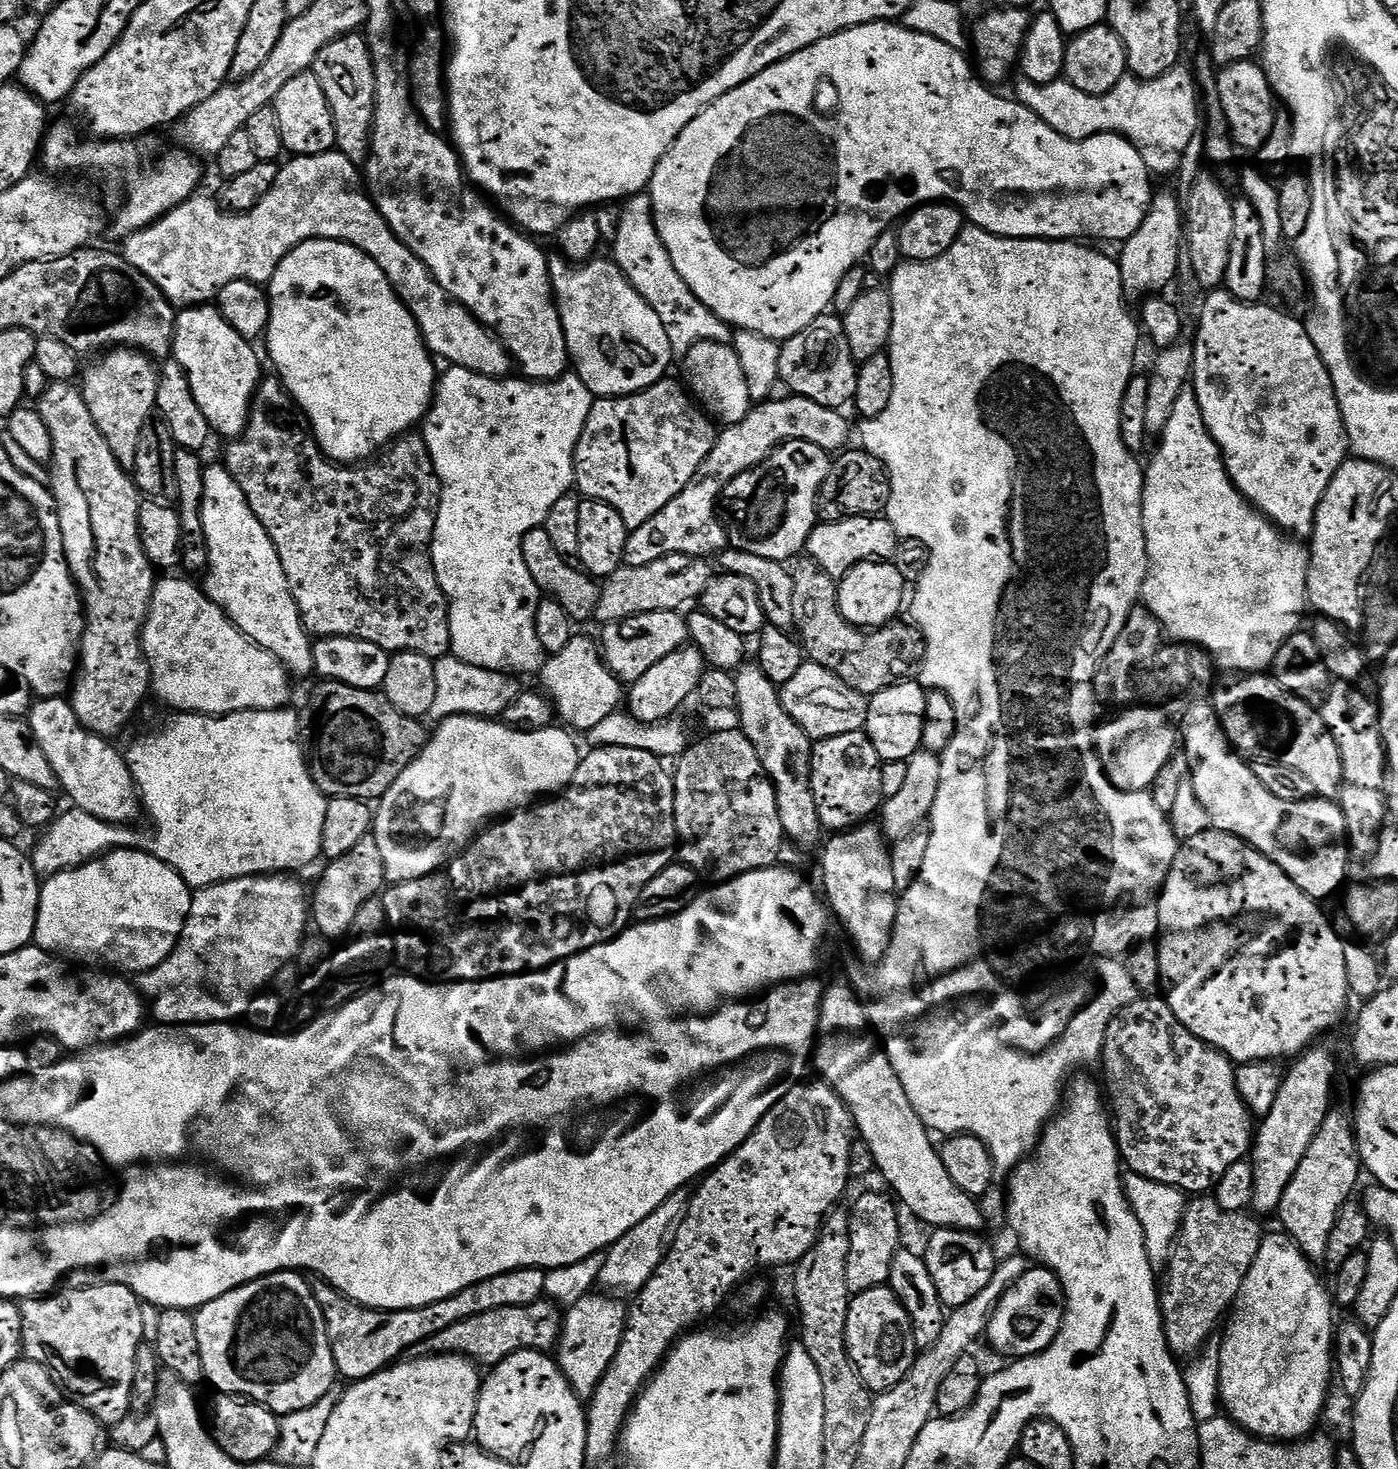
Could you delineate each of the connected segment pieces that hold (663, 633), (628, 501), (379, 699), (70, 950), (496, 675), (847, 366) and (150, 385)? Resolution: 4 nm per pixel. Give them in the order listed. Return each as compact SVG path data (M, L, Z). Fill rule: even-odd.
M680 612L638 614L629 620L603 625L599 630L601 631L600 636L598 635L600 654L606 666L628 686L638 678L642 678L642 674L650 670L650 666L662 662L666 654L674 654L674 650L689 643L688 622Z
M672 378L659 380L630 396L597 399L576 447L575 487L581 497L614 506L614 510L622 514L622 522L626 522L629 530L637 528L642 526L642 522L650 522L658 510L678 498L678 494L682 494L682 490L696 479L696 472L716 445L717 435L717 425L701 411L685 385L675 384Z
M324 680L312 692L308 705L298 716L300 738L308 769L314 782L325 797L358 798L369 802L379 801L381 796L398 782L398 774L414 762L414 758L428 745L429 729L424 729L415 716L402 714L384 697L383 691L346 686L337 680Z
M135 848L105 852L95 860L88 860L77 868L68 868L43 881L34 944L61 958L80 960L76 962L87 962L92 966L104 965L120 974L143 974L157 968L176 949L190 914L193 895L187 882L150 852Z
M451 654L441 656L434 662L437 679L437 693L429 717L439 722L452 716L483 716L485 718L501 717L506 707L522 691L521 681L509 673L484 670L482 667L470 666Z
M825 314L810 322L806 330L794 334L780 346L778 370L780 380L790 386L793 396L810 398L818 406L843 409L856 398L858 361L850 354L850 342L846 342L844 321L839 315Z
M121 346L97 355L92 365L82 372L82 391L84 401L90 410L94 422L106 442L110 442L110 450L123 468L135 469L138 458L138 438L142 438L142 430L146 422L153 419L158 398L158 382L160 368L157 361L147 352L139 351L131 346Z

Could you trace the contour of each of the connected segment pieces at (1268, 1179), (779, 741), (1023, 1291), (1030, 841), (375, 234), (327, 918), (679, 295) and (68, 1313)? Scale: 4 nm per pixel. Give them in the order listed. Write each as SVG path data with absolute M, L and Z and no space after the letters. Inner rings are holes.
M1320 1042L1306 1048L1287 1069L1274 1110L1259 1121L1254 1132L1254 1143L1250 1153L1250 1163L1254 1170L1254 1198L1251 1211L1261 1217L1279 1209L1282 1194L1294 1178L1298 1165L1305 1157L1306 1150L1322 1128L1325 1118L1332 1110L1332 1082L1336 1072L1333 1052Z
M748 662L735 673L736 685L738 686L738 698L736 699L735 711L740 712L738 728L744 732L754 749L758 752L758 759L765 768L765 774L773 784L774 794L777 795L778 815L781 818L782 830L789 841L796 843L800 848L812 848L821 843L822 829L818 818L818 806L814 806L814 794L812 793L812 745L807 734L786 714L786 710L780 701L780 688L762 674L760 665Z
M1032 1266L1022 1278L1018 1280L1000 1299L1000 1304L992 1312L988 1320L986 1340L989 1340L1002 1355L1007 1358L1019 1358L1022 1356L1033 1356L1039 1352L1045 1352L1054 1342L1058 1330L1064 1321L1064 1288L1060 1279L1056 1277L1049 1268L1043 1266Z
M966 226L966 227L965 227L965 228L963 228L963 229L962 229L962 231L961 231L961 232L960 232L960 236L959 236L959 238L957 238L957 240L956 240L956 241L955 241L955 242L954 242L954 246L950 246L950 250L946 250L946 254L942 254L942 255L941 255L941 256L939 256L939 257L938 257L938 258L934 258L934 259L933 259L933 260L913 260L913 261L911 261L911 262L901 262L901 263L900 263L900 264L899 264L899 265L898 265L898 266L897 266L897 268L896 268L896 271L895 271L895 272L894 272L894 273L892 273L892 275L891 275L891 277L890 277L890 291L891 291L891 294L892 294L892 301L893 301L893 302L894 302L894 326L893 326L893 327L892 327L892 329L891 329L891 330L890 330L890 342L889 342L889 343L888 343L888 346L887 346L887 349L886 349L886 351L887 351L887 354L888 354L888 357L889 357L889 358L890 358L890 359L892 359L892 365L893 365L893 366L894 366L894 395L892 395L892 397L890 397L890 406L886 406L886 410L882 410L882 414L878 414L878 418L870 418L870 419L869 419L869 420L865 420L865 419L861 419L861 420L860 420L860 421L859 421L859 423L860 423L860 440L861 440L861 442L862 442L862 443L864 443L864 444L861 444L861 445L862 445L862 448L863 448L863 451L866 451L866 452L868 452L868 453L870 453L870 455L871 455L871 456L873 456L873 457L874 457L874 458L878 458L878 459L879 459L879 460L880 460L880 461L882 461L882 463L883 463L883 464L884 464L884 465L885 465L885 466L886 466L886 470L887 470L887 471L888 471L888 477L889 477L889 478L890 478L890 498L889 498L889 499L888 499L888 506L887 506L887 509L886 509L886 518L887 518L887 520L888 520L888 521L890 521L890 523L891 523L891 524L892 524L892 525L893 525L893 526L894 526L894 530L895 530L895 531L896 531L896 534L897 534L897 537L900 537L900 538L903 538L903 539L905 539L905 540L917 540L917 541L918 541L918 542L922 542L922 546L926 546L926 547L927 547L927 548L928 548L928 565L927 565L927 566L926 566L926 570L925 570L925 571L924 571L924 573L923 573L923 574L922 574L922 578L921 578L921 579L920 579L920 580L917 580L917 581L916 581L916 583L915 583L915 585L914 585L914 591L916 591L916 593L914 593L914 594L913 594L913 596L912 596L912 593L911 593L911 596L910 596L910 608L911 608L911 604L912 604L912 616L913 616L913 618L912 618L912 617L911 617L911 619L912 619L912 620L913 620L913 621L914 621L914 624L915 624L915 627L917 627L917 628L919 628L919 629L920 629L920 632L921 632L921 633L922 633L922 634L923 634L923 636L924 636L924 641L925 641L925 642L926 642L926 646L927 646L927 647L928 647L928 649L927 649L927 650L926 650L926 654L925 654L925 655L924 655L924 664L923 664L923 666L921 666L921 668L920 668L920 670L919 670L919 673L918 673L918 680L919 680L919 683L921 683L921 684L923 684L923 685L924 685L924 687L925 687L925 689L928 689L928 690L935 690L935 691L937 691L937 692L941 692L941 693L942 693L942 694L946 694L946 695L947 695L947 696L948 696L948 697L949 697L949 698L950 698L950 702L954 702L954 714L958 714L958 726L957 726L957 727L956 727L956 733L955 733L955 734L954 734L954 738L953 738L953 739L952 739L952 741L951 741L951 742L950 742L950 746L946 746L946 750L945 750L945 751L944 751L944 752L943 752L943 754L942 754L942 755L941 755L941 756L940 756L940 757L939 757L939 759L940 759L940 762L941 762L941 781L940 781L940 783L939 783L939 785L938 785L938 794L937 794L937 797L936 797L936 798L935 798L935 800L934 800L934 806L933 806L933 808L932 808L932 813L931 813L931 815L930 815L930 823L931 823L931 822L932 822L932 828L931 828L931 827L930 827L930 831L929 831L929 832L928 832L928 837L929 837L929 838L930 838L930 846L929 846L929 847L928 847L928 848L927 848L927 849L926 849L926 862L922 862L922 870L921 870L921 871L920 871L920 874L919 874L919 876L917 876L917 877L916 877L916 881L915 881L915 882L914 882L914 883L913 883L913 884L912 884L912 885L911 885L911 886L909 886L909 888L907 888L907 890L906 890L906 891L905 891L905 892L904 892L904 893L902 893L902 895L901 895L901 896L900 896L900 897L899 897L899 900L898 900L898 903L897 903L897 906L896 906L896 921L895 921L895 922L894 922L894 926L893 926L893 927L892 927L892 941L891 941L891 942L890 942L890 946L889 946L889 947L888 947L888 949L887 949L887 950L886 950L886 954L885 954L885 955L884 955L884 958L883 958L883 960L881 960L881 961L879 961L879 963L877 963L877 964L876 964L876 965L875 965L875 968L876 968L876 977L874 977L874 978L873 978L873 980L872 980L872 1001L870 1001L870 1002L869 1002L869 1001L867 1001L867 1004L866 1004L866 1011L867 1011L867 1013L868 1013L868 1022L869 1022L869 1025L871 1025L871 1027L872 1027L872 1028L873 1028L873 1029L875 1029L875 1028L877 1028L877 1030L878 1030L878 1031L880 1031L880 1036L881 1036L881 1037L880 1037L880 1036L879 1036L879 1039L880 1039L880 1040L881 1040L881 1041L882 1041L882 1047L883 1047L883 1049L884 1049L884 1052L885 1052L885 1054L886 1054L886 1055L888 1055L888 1061L889 1061L889 1062L890 1062L890 1066L891 1066L891 1067L892 1067L892 1069L893 1069L893 1070L894 1070L894 1074L898 1074L898 1082L902 1082L902 1090L906 1090L906 1098L910 1098L910 1106L914 1106L914 1114L918 1114L918 1118L922 1118L922 1122L923 1122L923 1123L924 1123L924 1124L925 1124L925 1126L927 1126L927 1128L928 1128L928 1131L929 1131L929 1133L932 1133L932 1134L937 1134L937 1133L936 1133L936 1132L941 1132L941 1134L942 1134L942 1135L941 1135L941 1137L944 1137L944 1138L947 1138L947 1137L950 1137L950 1136L976 1136L976 1137L977 1137L977 1138L978 1138L978 1139L980 1139L980 1141L981 1141L981 1142L982 1142L982 1143L984 1143L984 1144L985 1144L985 1145L986 1145L986 1146L987 1146L987 1148L988 1148L988 1153L990 1153L990 1155L992 1155L992 1165L994 1165L994 1166L995 1166L995 1167L996 1167L996 1171L997 1171L997 1173L1000 1173L1000 1174L1003 1174L1003 1172L1005 1172L1005 1174L1008 1174L1008 1173L1011 1173L1011 1172L1012 1172L1012 1171L1013 1171L1013 1170L1015 1170L1015 1168L1016 1168L1016 1167L1018 1167L1018 1166L1019 1166L1019 1165L1020 1165L1020 1164L1023 1164L1023 1163L1024 1163L1024 1161L1025 1161L1025 1160L1027 1160L1027 1159L1029 1159L1029 1157L1031 1157L1031 1156L1032 1156L1032 1155L1033 1155L1033 1153L1035 1153L1035 1151L1036 1151L1036 1146L1037 1146L1037 1144L1039 1144L1039 1143L1040 1143L1040 1133L1041 1133L1041 1132L1043 1132L1043 1131L1044 1131L1044 1129L1045 1129L1045 1128L1047 1128L1047 1127L1048 1127L1048 1125L1049 1125L1049 1123L1050 1123L1050 1121L1051 1121L1051 1119L1052 1119L1052 1117L1053 1117L1053 1116L1055 1116L1055 1115L1056 1115L1056 1113L1057 1113L1057 1111L1058 1111L1058 1109L1059 1109L1059 1108L1060 1108L1060 1107L1061 1107L1061 1104L1062 1104L1062 1097L1063 1097L1063 1096L1064 1096L1064 1095L1065 1095L1065 1092L1066 1092L1066 1081L1067 1081L1067 1080L1068 1080L1068 1079L1069 1079L1069 1077L1071 1077L1071 1076L1072 1076L1072 1075L1073 1075L1073 1073L1072 1073L1072 1074L1071 1074L1071 1072L1072 1072L1072 1071L1074 1071L1074 1070L1075 1070L1075 1068L1080 1068L1080 1067L1082 1067L1082 1066L1083 1066L1083 1064L1092 1064L1092 1063L1094 1063L1094 1062L1095 1062L1095 1060L1096 1060L1096 1063L1097 1063L1097 1061L1099 1061L1099 1060L1100 1060L1100 1059L1101 1059L1101 1056L1102 1056L1102 1053L1103 1053L1103 1051L1104 1051L1104 1035L1105 1035L1105 1034L1106 1034L1106 1030L1107 1030L1107 1029L1108 1029L1108 1027L1109 1027L1109 1026L1110 1026L1110 1022L1111 1022L1111 1021L1112 1021L1112 1019L1114 1019L1114 1018L1115 1018L1115 1017L1116 1017L1116 1016L1117 1016L1117 1015L1118 1015L1118 1014L1119 1014L1119 1012L1121 1012L1121 1011L1122 1011L1122 1009L1123 1009L1123 1008L1125 1008L1125 1007L1126 1007L1126 1006L1127 1006L1127 1005L1128 1005L1128 1004L1130 1004L1130 1003L1132 1003L1132 1001L1134 1001L1134 1000L1139 1000L1139 999L1141 999L1141 997L1143 997L1143 996L1144 996L1144 995L1145 995L1145 994L1148 994L1148 993L1151 993L1151 992L1148 992L1148 991L1150 991L1150 990L1151 990L1151 988L1152 988L1152 987L1154 987L1154 986L1155 986L1155 984L1156 984L1156 980L1157 980L1157 984L1158 984L1158 944L1157 944L1157 940L1158 940L1158 933L1159 933L1159 930L1160 930L1160 914L1159 914L1159 911L1158 911L1158 901L1159 901L1159 898L1160 898L1160 889L1161 889L1161 888L1163 888L1163 887L1164 887L1164 880L1165 880L1165 878L1167 878L1167 876L1168 876L1168 871L1169 871L1169 870L1170 870L1170 866L1171 866L1171 865L1172 865L1172 863L1173 863L1173 862L1174 862L1174 858L1175 858L1175 857L1176 857L1176 849L1177 849L1177 847L1178 847L1178 841L1177 841L1177 838L1176 838L1176 835L1175 835L1175 834L1174 834L1174 830L1173 830L1173 829L1172 829L1172 826L1171 826L1171 824L1169 824L1169 822L1168 822L1168 817L1167 817L1167 815L1166 815L1166 814L1165 814L1165 813L1164 813L1164 812L1163 812L1163 811L1162 811L1162 810L1158 810L1158 806L1157 806L1157 805L1156 805L1156 803L1154 803L1154 798L1153 798L1153 797L1152 797L1152 793L1151 793L1151 791L1147 791L1147 792L1120 792L1120 791L1119 791L1119 790L1118 790L1118 789L1116 789L1116 787L1115 787L1115 786L1113 786L1113 785L1112 785L1112 784L1111 784L1111 782L1109 782L1109 781L1108 781L1108 776L1107 776L1107 775L1106 775L1106 773L1105 773L1105 772L1104 772L1104 766L1103 766L1103 764L1101 764L1101 763L1099 763L1099 762L1098 762L1098 757L1097 757L1097 755L1096 755L1096 738L1095 738L1095 735L1094 735L1094 725L1095 725L1095 724L1096 724L1096 723L1097 723L1097 720L1096 720L1096 708L1097 708L1097 709L1098 709L1098 701L1097 701L1097 698L1096 698L1096 695L1095 695L1095 694L1094 694L1094 690L1093 690L1093 689L1092 689L1092 680L1093 680L1093 678L1095 678L1095 677L1096 677L1096 668L1097 668L1097 666L1098 666L1098 665L1100 665L1100 664L1101 664L1101 662L1103 662L1103 661L1104 661L1104 655L1106 655L1106 654L1107 654L1107 653L1108 653L1108 651L1110 651L1110 650L1111 650L1111 648L1112 648L1112 647L1113 647L1113 646L1114 646L1114 642L1115 642L1115 641L1116 641L1116 639L1117 639L1117 638L1118 638L1118 634L1122 634L1122 626L1126 626L1126 618L1127 618L1127 617L1128 617L1128 616L1129 616L1129 614L1131 614L1131 612L1132 612L1132 609L1133 609L1133 608L1135 608L1135 607L1137 607L1137 604L1138 604L1138 601L1139 601L1139 600L1140 600L1140 599L1141 599L1141 596L1142 596L1142 585L1143 585L1143 583L1144 583L1144 573L1145 573L1145 571L1146 571L1146 565L1147 565L1147 563L1148 563L1148 555L1147 555L1147 554L1146 554L1146 542L1145 542L1145 541L1144 541L1144 527L1143 527L1143 526L1142 526L1142 494L1143 494L1143 493L1144 493L1144 474L1145 474L1145 469L1144 469L1144 468L1143 468L1143 467L1142 467L1142 464L1139 464L1139 462L1138 462L1138 461L1136 461L1136 460L1139 460L1139 459L1137 459L1137 457L1136 457L1136 456L1135 456L1135 455L1134 455L1134 453L1132 453L1132 452L1131 452L1131 451L1130 451L1130 450L1126 450L1126 446L1125 446L1125 445L1124 445L1124 443L1123 443L1123 442L1122 442L1122 430L1121 430L1121 429L1120 429L1120 411L1121 411L1121 410L1122 410L1122 394L1126 394L1126 386L1127 386L1127 385L1128 385L1128 384L1129 384L1129 382L1131 382L1131 381L1132 381L1132 377L1133 377L1133 375L1134 375L1134 369L1132 369L1132 367L1134 367L1134 366L1135 366L1135 364L1136 364L1136 347L1138 347L1138 346L1139 346L1139 344L1140 344L1140 340L1141 340L1141 341L1142 341L1142 332L1141 332L1141 329L1140 329L1140 328L1139 328L1139 327L1138 327L1138 320L1137 320L1137 317L1136 317L1136 316L1135 316L1135 315L1133 315L1133 313L1132 313L1132 316L1131 316L1131 314L1130 314L1130 313L1128 313L1128 308L1127 308L1127 306L1126 306L1126 305L1124 305L1124 300L1125 300L1125 301L1126 301L1126 293L1125 293L1125 290L1124 290L1124 283L1123 283L1123 282L1122 282L1122 274L1121 274L1121 273L1120 273L1120 265L1119 265L1119 263L1117 263L1117 261L1116 261L1116 260L1115 260L1115 259L1113 259L1113 257L1112 257L1112 260L1111 260L1111 258L1110 258L1110 257L1108 257L1108 256L1107 256L1107 254L1106 254L1106 253L1104 253L1104 252L1095 252L1095 250L1094 250L1094 249L1092 249L1092 248L1095 248L1095 247L1092 247L1092 246L1089 246L1089 245L1088 245L1088 244L1087 244L1087 243L1084 243L1084 242L1077 242L1077 241L1075 241L1075 240L1015 240L1015 239L1014 239L1014 238L1006 238L1006 237L1005 237L1005 236L995 236L995 235L994 235L994 234L990 234L990 233L989 233L989 232L987 232L987 231L986 231L986 230L982 230L982 229L981 229L981 228L974 228L974 227L971 227L971 226Z
M335 150L326 154L318 154L317 156L292 156L289 159L289 164L286 163L281 167L278 178L274 182L274 186L270 188L270 194L266 194L266 198L262 198L262 202L258 202L258 206L254 206L252 212L237 212L235 214L221 208L219 199L203 194L191 196L186 202L182 202L174 210L170 210L163 216L161 220L156 220L148 228L142 229L141 232L136 232L134 235L127 237L123 241L122 255L124 259L130 262L130 266L134 266L142 274L146 274L146 278L150 278L150 282L154 282L154 286L158 286L158 290L162 290L162 294L167 300L172 301L176 306L204 306L209 302L215 301L216 296L222 290L222 286L230 286L230 282L238 282L239 280L249 280L255 284L264 286L268 281L274 278L274 270L278 270L278 266L282 262L282 258L286 258L286 254L290 254L292 248L297 248L302 242L307 240L341 240L347 244L353 244L358 250L365 252L370 258L374 258L374 262L378 262L382 266L382 270L386 274L388 281L394 286L394 290L398 294L398 298L410 310L410 314L414 318L414 322L418 322L420 333L424 339L424 345L428 347L429 352L433 357L439 358L441 361L449 360L449 365L465 368L474 374L482 374L483 376L495 376L504 378L509 375L508 371L513 371L514 361L508 355L508 351L504 349L504 344L498 337L493 336L480 321L474 319L463 308L463 306L446 294L446 290L442 290L442 286L438 286L436 279L430 274L430 270L426 270L426 266L416 257L407 246L402 243L394 234L394 230L390 230L390 226L386 222L386 218L382 218L382 214L377 210L375 202L371 195L366 191L365 185L362 183L362 172L357 165L350 162L350 158L346 158L340 152Z
M375 835L362 838L350 854L342 854L342 858L331 861L327 867L316 884L316 893L313 891L310 896L310 920L319 935L329 936L336 942L347 936L350 926L354 926L358 910L385 891L388 875Z
M651 195L630 196L623 201L614 251L614 262L619 266L620 273L642 294L644 301L666 326L673 357L683 358L698 342L732 343L733 329L713 314L690 290L690 286L682 282L682 274L674 270L674 262L670 262L670 254L656 229Z
M96 1283L100 1284L89 1288L65 1287L55 1294L25 1299L20 1304L24 1330L22 1352L56 1377L72 1403L85 1408L101 1425L113 1426L128 1419L134 1408L132 1391L138 1350L146 1340L146 1308L140 1297L126 1286Z

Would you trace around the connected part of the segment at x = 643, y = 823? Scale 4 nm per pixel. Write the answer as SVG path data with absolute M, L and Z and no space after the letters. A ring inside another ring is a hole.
M610 745L608 748L593 748L581 759L578 770L574 774L574 778L568 784L563 792L559 793L551 802L540 802L535 806L529 806L519 812L511 813L507 818L501 819L499 822L493 823L491 827L480 833L459 856L455 857L439 872L433 872L430 876L423 876L417 880L404 880L400 884L392 884L391 887L383 893L384 909L386 910L386 918L388 919L388 927L392 930L392 941L396 944L394 953L395 963L400 963L405 973L410 976L419 976L421 980L429 982L479 982L482 980L495 980L497 976L519 976L526 972L539 972L541 968L548 968L552 964L559 964L565 960L569 960L572 956L577 956L580 952L585 952L587 948L593 948L599 944L604 944L608 940L615 940L625 928L633 923L634 913L636 910L636 900L640 896L640 892L651 882L653 878L660 873L663 868L673 863L674 853L678 848L678 839L675 828L675 782L673 773L664 769L665 761L648 753L646 750L626 749L622 746Z

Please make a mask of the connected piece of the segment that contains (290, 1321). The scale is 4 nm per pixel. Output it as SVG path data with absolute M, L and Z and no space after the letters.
M275 1272L249 1284L244 1284L240 1288L230 1290L226 1294L222 1294L222 1298L214 1298L214 1302L206 1302L198 1309L195 1318L198 1326L198 1348L202 1350L204 1378L209 1385L212 1383L217 1388L215 1390L217 1393L238 1396L249 1402L263 1404L265 1408L283 1418L290 1415L291 1412L306 1410L306 1406L314 1406L314 1402L318 1402L318 1398L325 1396L334 1387L338 1380L338 1373L330 1346L330 1338L326 1334L326 1318L322 1306L318 1306L318 1298L314 1298L312 1284L304 1280L307 1279L299 1272Z

